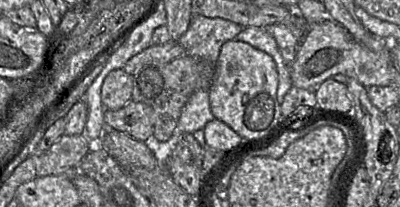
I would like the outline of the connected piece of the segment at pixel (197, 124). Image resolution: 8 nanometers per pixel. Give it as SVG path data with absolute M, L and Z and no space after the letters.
M196 91L190 96L181 111L177 134L192 134L197 130L203 130L205 125L213 119L208 91Z

